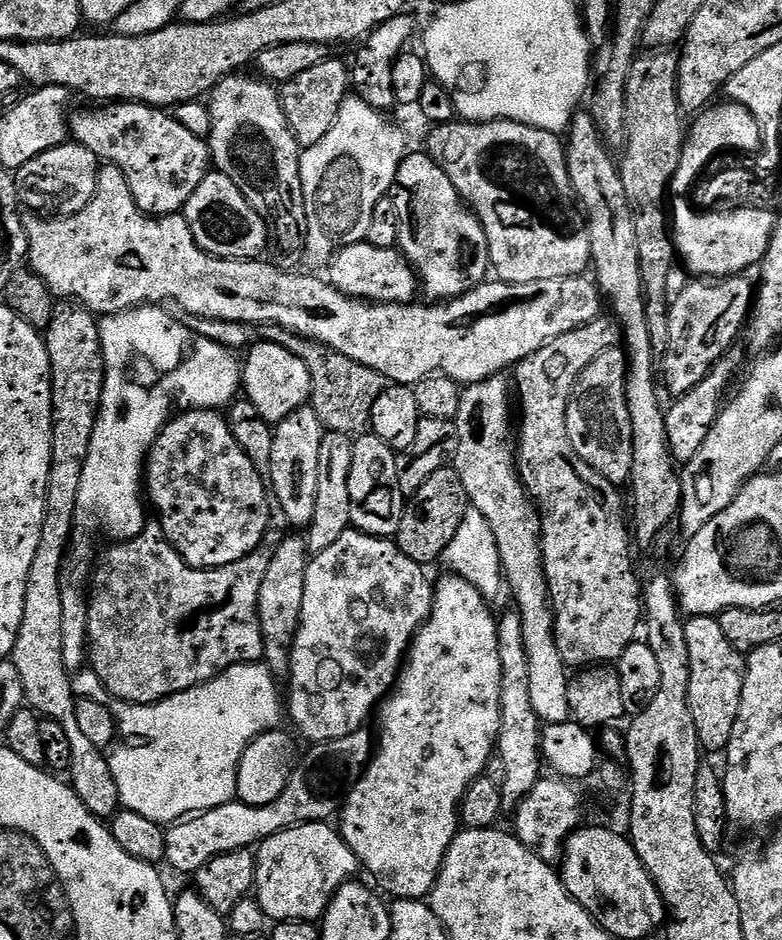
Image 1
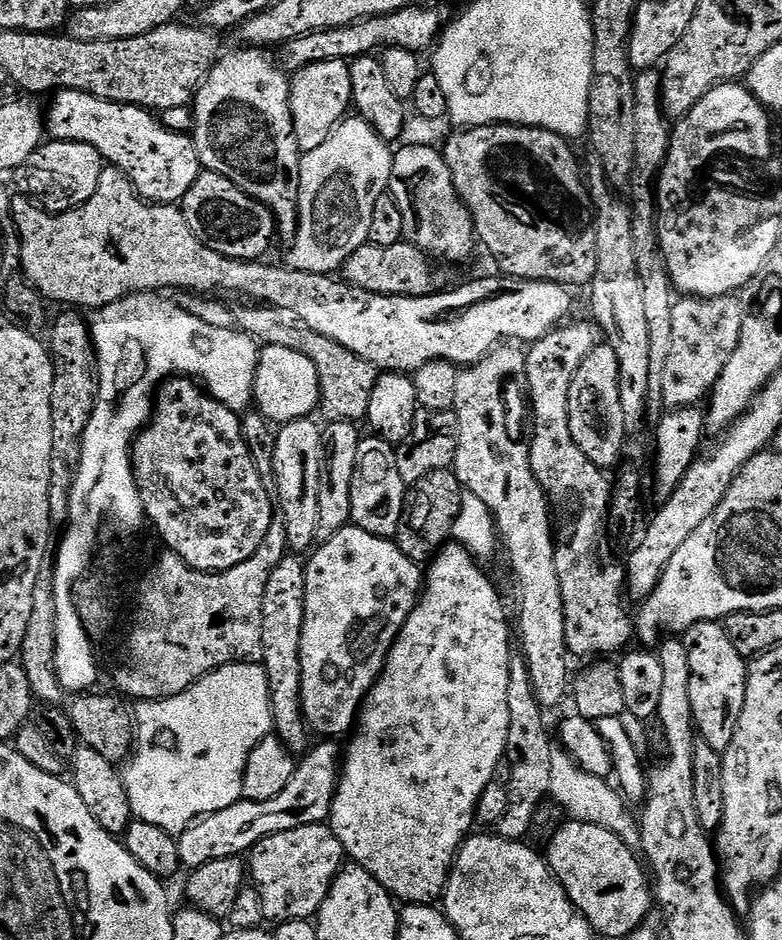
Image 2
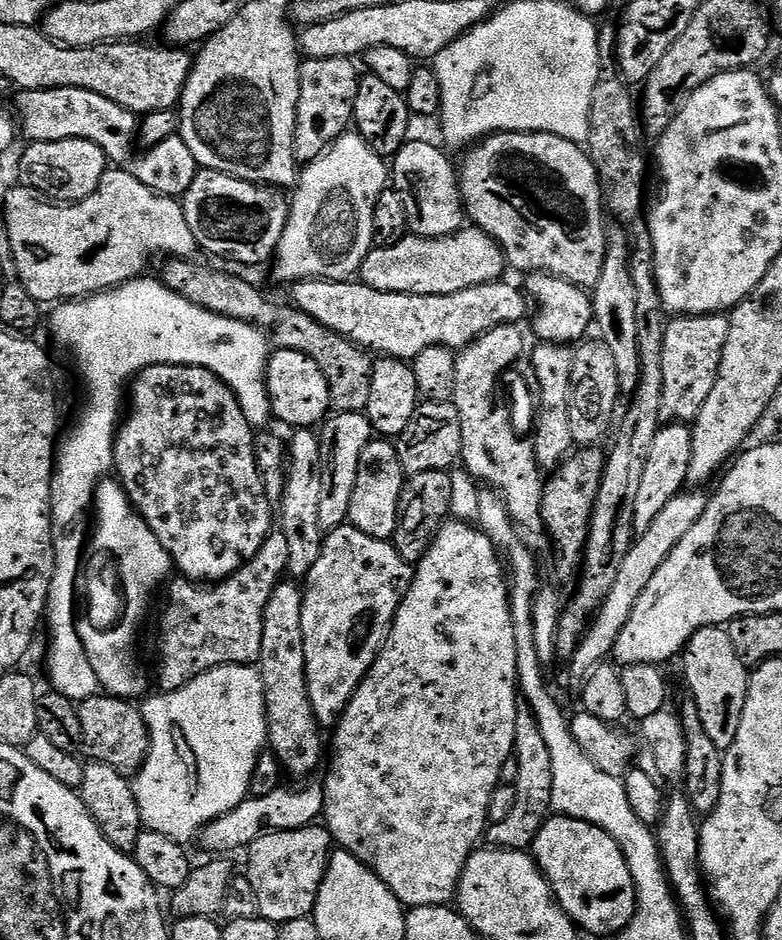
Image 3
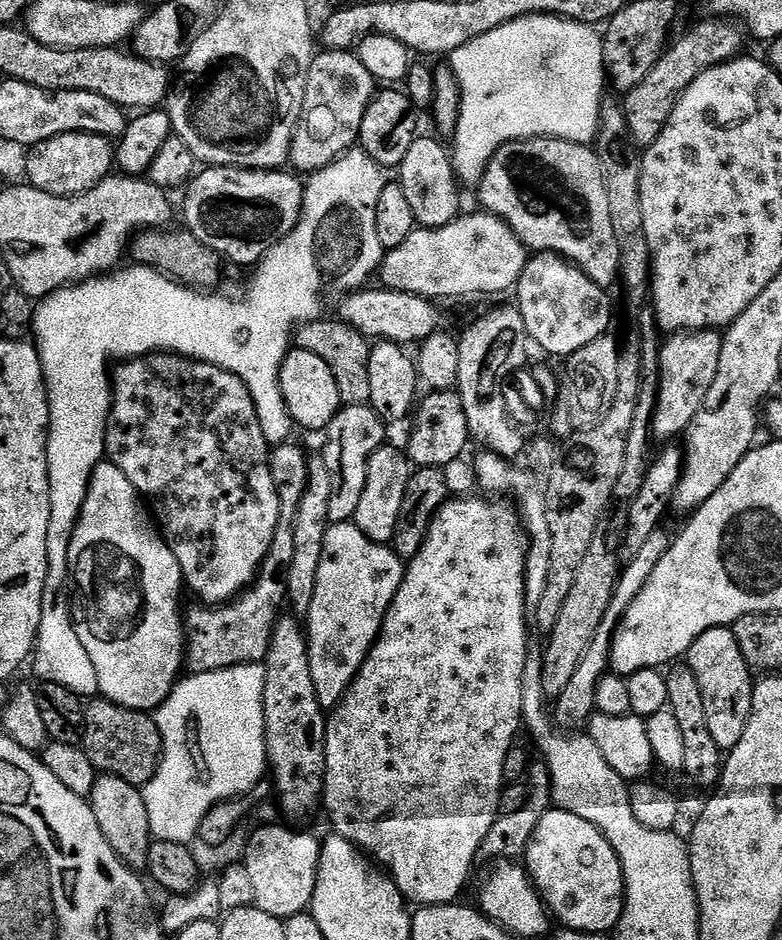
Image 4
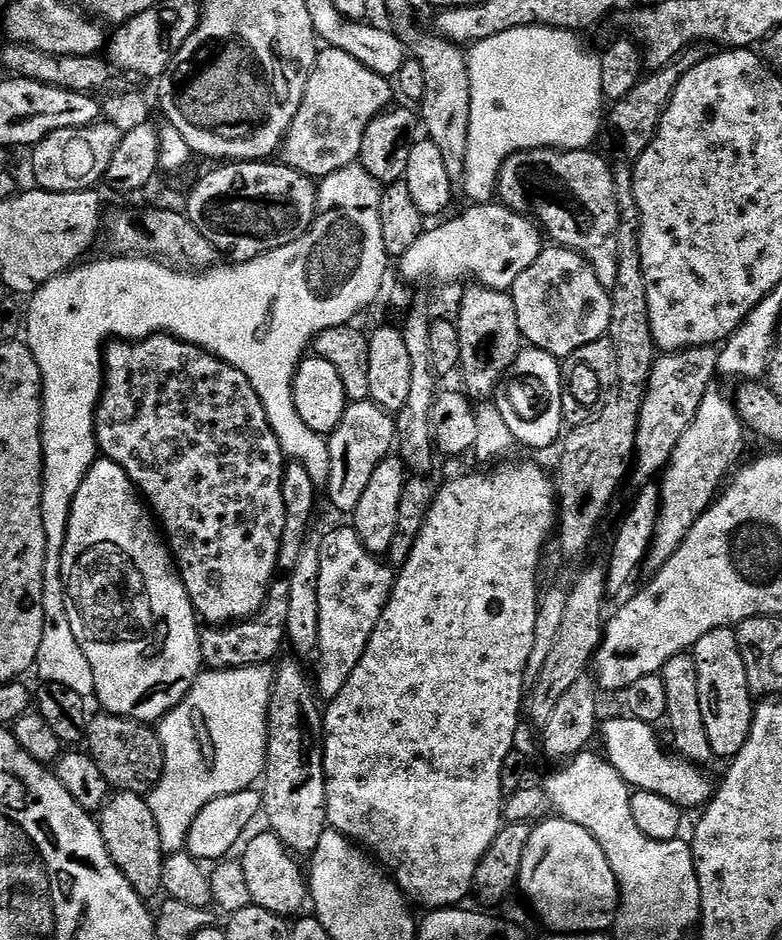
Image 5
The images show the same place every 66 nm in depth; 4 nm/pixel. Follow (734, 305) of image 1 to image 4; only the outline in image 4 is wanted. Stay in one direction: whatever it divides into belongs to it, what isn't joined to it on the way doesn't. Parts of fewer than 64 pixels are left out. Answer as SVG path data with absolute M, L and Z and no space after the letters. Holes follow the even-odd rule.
M716 330L702 332L677 332L669 335L660 345L660 389L652 419L652 435L657 441L672 442L675 436L683 437L694 414L702 406L714 378L718 374L718 362L722 358L723 335Z

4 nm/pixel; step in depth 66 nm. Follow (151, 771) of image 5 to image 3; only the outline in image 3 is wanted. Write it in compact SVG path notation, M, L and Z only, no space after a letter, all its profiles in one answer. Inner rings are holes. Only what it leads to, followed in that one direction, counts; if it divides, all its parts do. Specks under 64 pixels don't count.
M107 694L91 696L81 701L78 707L79 720L82 722L83 742L80 748L83 755L89 761L114 767L124 776L135 777L151 748L143 711L131 701Z

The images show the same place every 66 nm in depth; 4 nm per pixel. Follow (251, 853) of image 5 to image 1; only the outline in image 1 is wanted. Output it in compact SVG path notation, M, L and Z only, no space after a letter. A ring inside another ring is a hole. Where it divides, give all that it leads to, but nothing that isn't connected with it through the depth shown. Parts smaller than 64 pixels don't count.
M331 823L299 824L293 828L282 830L270 838L266 838L255 849L256 882L254 898L262 906L269 921L287 922L298 920L301 922L316 922L323 917L325 910L330 906L334 894L342 885L353 879L355 872L361 871L360 859L346 846L340 837L339 831Z

